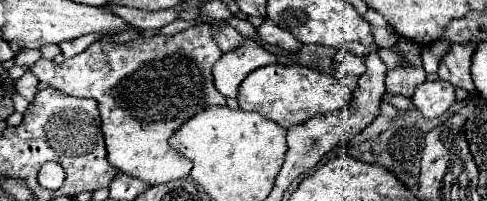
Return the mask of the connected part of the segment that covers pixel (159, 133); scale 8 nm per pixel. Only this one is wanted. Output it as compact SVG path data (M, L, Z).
M197 24L173 36L163 36L163 34L141 36L127 44L93 42L85 52L61 64L55 64L49 60L35 62L31 74L35 74L39 82L45 82L47 86L67 96L85 98L85 92L87 92L89 98L97 100L101 122L103 122L107 160L111 162L111 166L147 184L163 184L163 182L181 180L189 176L191 166L193 166L191 160L183 158L179 152L171 152L167 138L171 138L171 134L175 134L181 124L185 124L189 118L193 118L201 110L209 106L225 106L227 102L225 96L221 96L217 88L213 86L211 68L221 58L221 50L213 34L215 34L213 24Z

